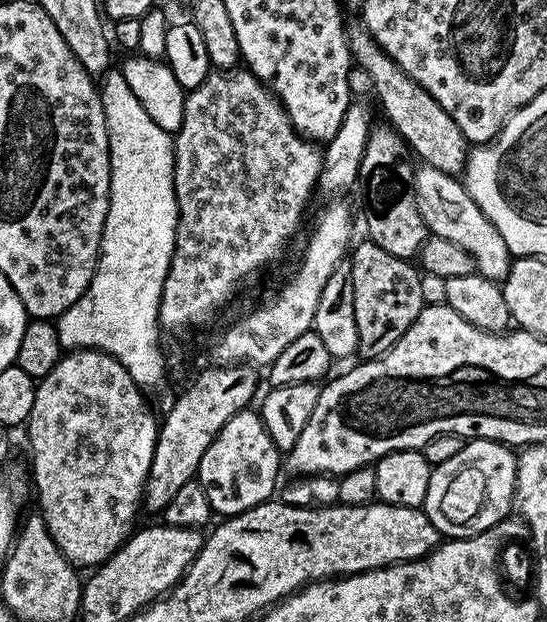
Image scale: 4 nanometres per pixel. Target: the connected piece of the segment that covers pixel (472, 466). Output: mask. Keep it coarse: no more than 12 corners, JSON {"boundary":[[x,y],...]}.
{"boundary":[[465,442],[432,468],[423,511],[448,539],[509,518],[516,455]]}

